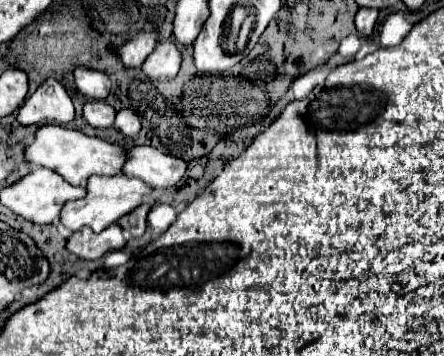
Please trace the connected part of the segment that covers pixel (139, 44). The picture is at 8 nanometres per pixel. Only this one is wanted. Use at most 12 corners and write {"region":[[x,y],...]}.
{"region":[[141,31],[119,49],[125,67],[139,67],[155,49],[157,31]]}

